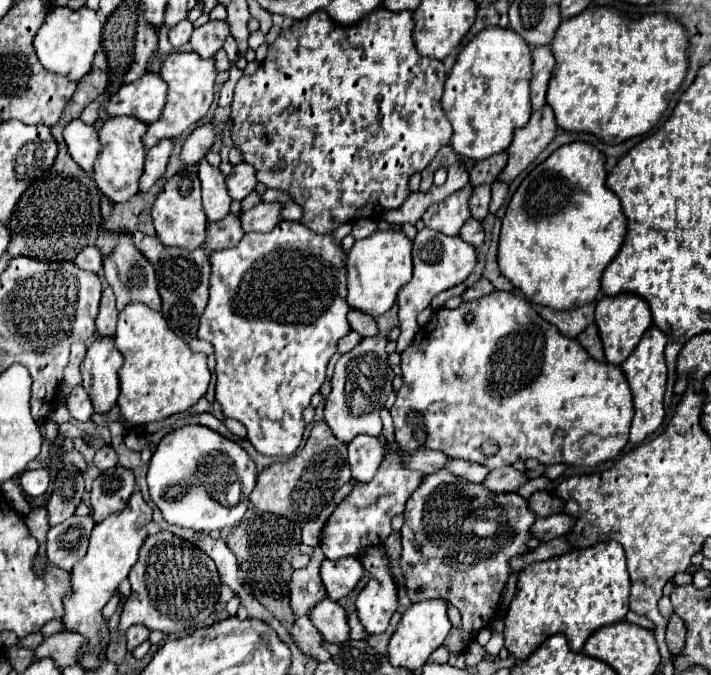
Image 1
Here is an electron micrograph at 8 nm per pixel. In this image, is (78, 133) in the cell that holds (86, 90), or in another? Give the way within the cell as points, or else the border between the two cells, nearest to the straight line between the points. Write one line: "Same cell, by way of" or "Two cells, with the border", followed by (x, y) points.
Two cells, with the border (67, 150), (67, 145), (65, 144), (62, 135), (63, 128), (65, 128), (65, 126), (69, 124), (69, 122), (72, 122), (76, 119), (80, 119)

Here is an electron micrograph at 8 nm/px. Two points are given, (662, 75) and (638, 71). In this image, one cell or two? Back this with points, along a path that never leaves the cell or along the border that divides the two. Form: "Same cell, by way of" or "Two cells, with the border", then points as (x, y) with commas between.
Same cell, by way of (651, 71)

